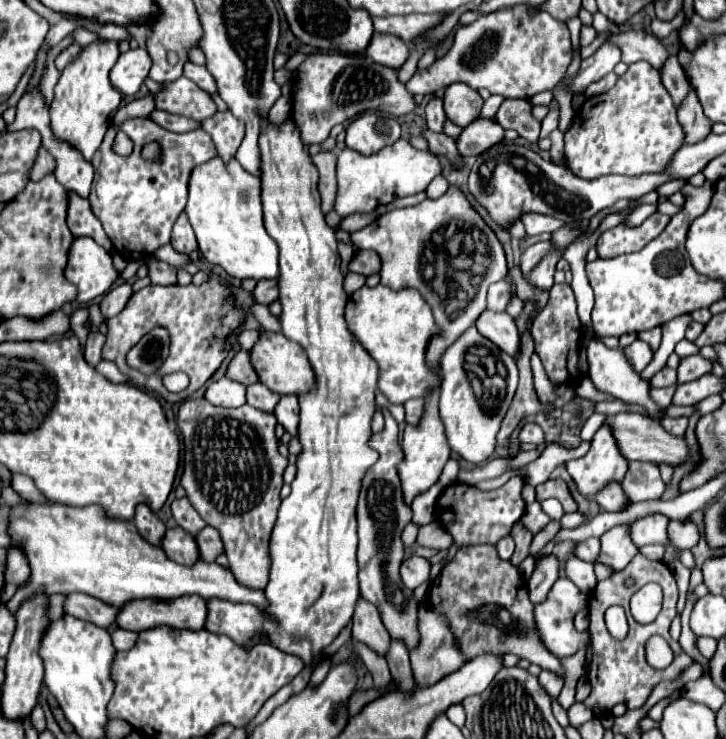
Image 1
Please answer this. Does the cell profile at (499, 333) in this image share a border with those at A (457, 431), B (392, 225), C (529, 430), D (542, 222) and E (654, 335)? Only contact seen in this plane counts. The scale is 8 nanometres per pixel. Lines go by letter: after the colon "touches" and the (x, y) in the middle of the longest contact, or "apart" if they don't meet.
A: touches (493, 343)
B: touches (478, 317)
C: apart
D: apart
E: apart

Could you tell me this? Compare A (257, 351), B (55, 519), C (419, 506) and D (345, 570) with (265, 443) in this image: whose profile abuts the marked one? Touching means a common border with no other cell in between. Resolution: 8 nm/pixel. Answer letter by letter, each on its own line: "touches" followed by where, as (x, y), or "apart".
A: apart
B: touches (241, 582)
C: apart
D: touches (269, 544)

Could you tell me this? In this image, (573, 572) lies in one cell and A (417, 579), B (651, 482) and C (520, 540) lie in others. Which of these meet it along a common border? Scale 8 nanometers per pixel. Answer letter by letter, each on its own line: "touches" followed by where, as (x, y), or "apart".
A: apart
B: apart
C: apart

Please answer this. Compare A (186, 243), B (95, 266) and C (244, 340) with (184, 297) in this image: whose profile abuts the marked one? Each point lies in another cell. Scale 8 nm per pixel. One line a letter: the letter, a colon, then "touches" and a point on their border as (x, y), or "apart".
A: apart
B: apart
C: touches (235, 334)

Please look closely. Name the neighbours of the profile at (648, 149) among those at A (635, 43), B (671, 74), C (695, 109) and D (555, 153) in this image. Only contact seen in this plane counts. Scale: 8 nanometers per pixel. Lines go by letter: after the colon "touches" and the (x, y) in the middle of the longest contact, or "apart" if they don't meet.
A: touches (646, 62)
B: touches (666, 88)
C: touches (680, 124)
D: touches (564, 151)

